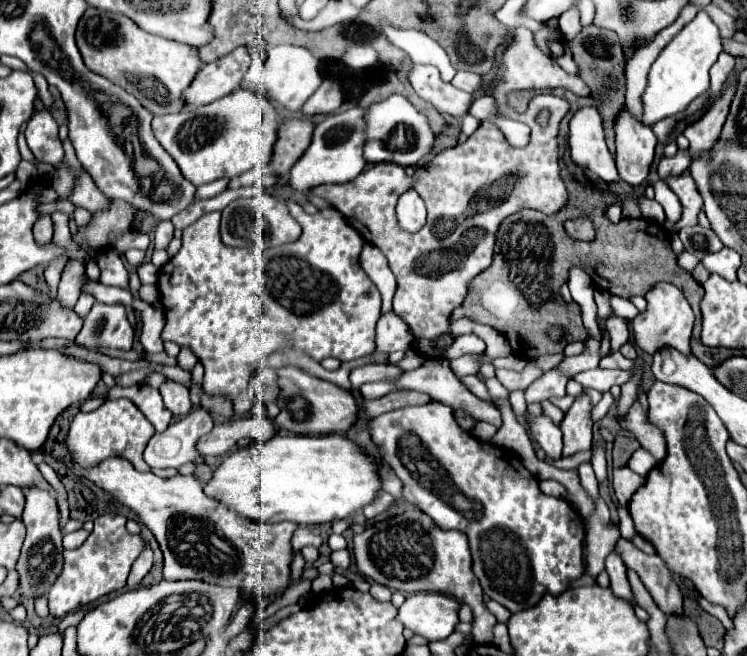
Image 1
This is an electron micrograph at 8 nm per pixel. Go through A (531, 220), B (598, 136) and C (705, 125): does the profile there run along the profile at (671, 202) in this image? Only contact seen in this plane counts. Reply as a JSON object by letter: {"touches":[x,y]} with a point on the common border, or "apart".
{"A":{"touches":[665,228]},"B":"apart","C":"apart"}

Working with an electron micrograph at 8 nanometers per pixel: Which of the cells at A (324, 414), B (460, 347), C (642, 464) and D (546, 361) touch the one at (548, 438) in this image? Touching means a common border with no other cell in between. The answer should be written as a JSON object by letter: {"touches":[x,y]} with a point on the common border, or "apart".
{"A":"apart","B":"apart","C":"apart","D":"apart"}

